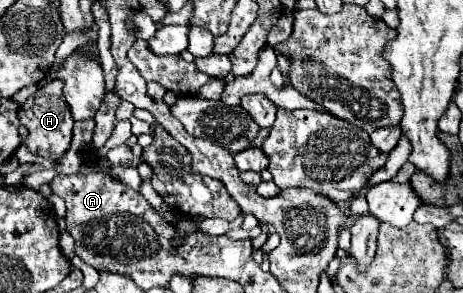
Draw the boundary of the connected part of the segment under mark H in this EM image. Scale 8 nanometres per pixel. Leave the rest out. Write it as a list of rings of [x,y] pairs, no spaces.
[[[50,81],[44,87],[40,87],[40,91],[36,91],[32,97],[28,97],[28,101],[24,105],[20,105],[18,111],[18,119],[24,127],[28,127],[28,137],[24,139],[24,145],[28,147],[30,153],[36,153],[40,157],[48,157],[52,161],[58,161],[70,147],[72,141],[72,113],[70,107],[64,101],[62,95],[62,81]]]

